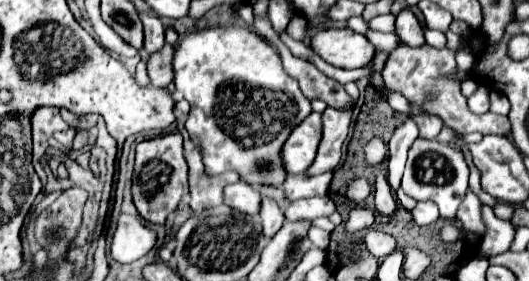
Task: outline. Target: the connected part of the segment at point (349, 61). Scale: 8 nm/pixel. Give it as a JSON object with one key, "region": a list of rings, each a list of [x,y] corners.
{"region":[[[320,29],[312,39],[312,49],[330,65],[342,69],[356,69],[366,67],[374,55],[374,45],[360,33],[352,29]]]}

